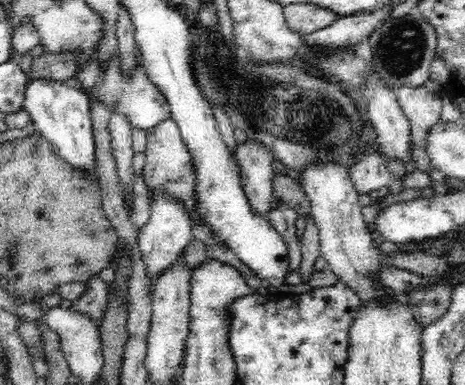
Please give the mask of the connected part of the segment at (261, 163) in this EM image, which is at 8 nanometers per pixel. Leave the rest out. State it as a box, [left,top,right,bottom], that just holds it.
[234,138,276,217]

